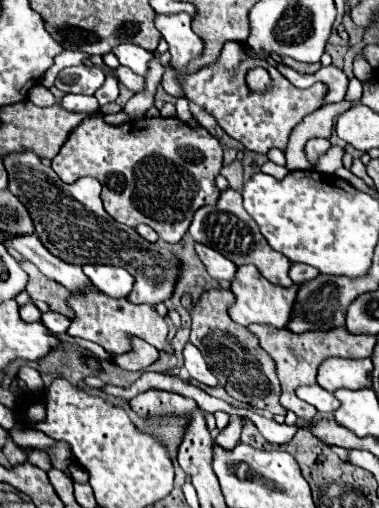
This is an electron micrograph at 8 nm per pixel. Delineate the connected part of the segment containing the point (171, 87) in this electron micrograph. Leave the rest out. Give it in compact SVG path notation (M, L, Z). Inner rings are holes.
M167 51L159 56L159 62L161 62L164 67L163 82L161 82L161 86L163 86L163 90L165 90L169 96L181 98L181 96L185 96L185 94L183 94L183 88L181 88L181 84L179 84L176 70L169 66L169 60L166 58L166 53L169 52Z

